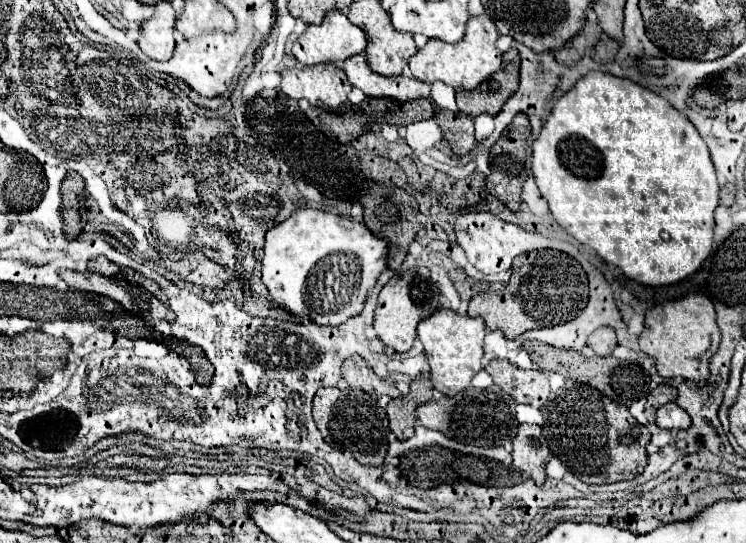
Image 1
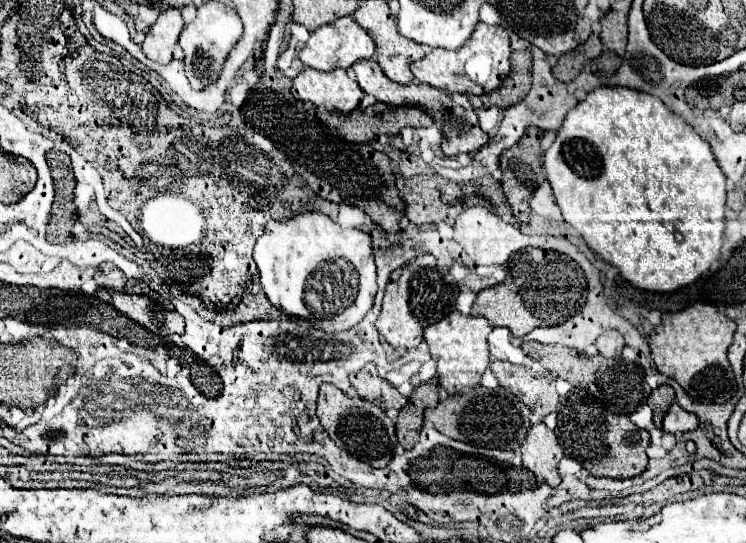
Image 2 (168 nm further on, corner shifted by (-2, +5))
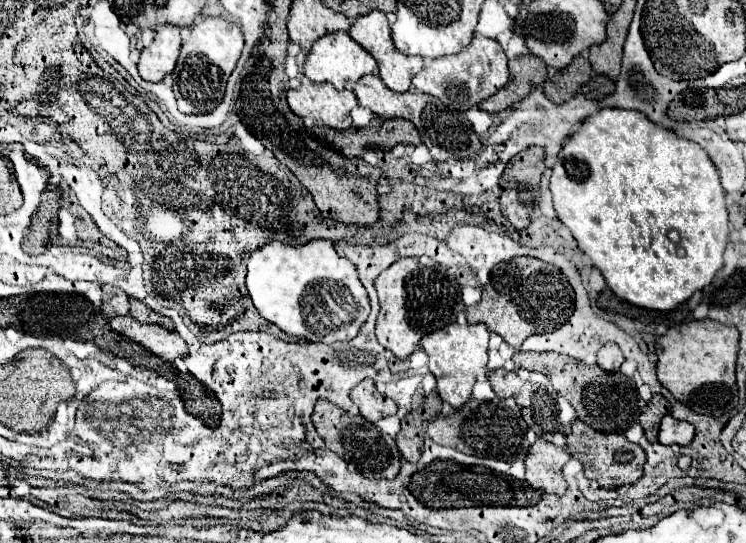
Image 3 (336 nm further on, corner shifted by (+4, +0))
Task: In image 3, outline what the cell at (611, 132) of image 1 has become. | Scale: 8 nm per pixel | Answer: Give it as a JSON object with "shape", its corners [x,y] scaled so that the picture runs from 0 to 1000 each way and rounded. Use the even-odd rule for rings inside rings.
{"shape":[[[803,203],[798,214],[787,217],[776,243],[771,243],[755,276],[747,287],[747,298],[741,306],[739,320],[739,354],[741,354],[741,376],[749,405],[765,424],[771,435],[776,457],[790,471],[792,486],[808,505],[814,527],[838,556],[867,567],[867,571],[883,571],[897,575],[905,571],[910,560],[921,556],[934,534],[942,534],[948,523],[956,519],[958,505],[969,494],[969,464],[977,449],[977,409],[975,409],[975,383],[972,383],[972,354],[964,335],[961,309],[950,295],[948,280],[918,254],[905,250],[899,239],[886,236],[883,228],[870,225],[859,206],[849,203]]]}

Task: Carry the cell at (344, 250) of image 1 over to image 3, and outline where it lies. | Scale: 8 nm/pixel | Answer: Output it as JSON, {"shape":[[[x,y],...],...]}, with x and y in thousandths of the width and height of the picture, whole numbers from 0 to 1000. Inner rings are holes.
{"shape":[[[420,442],[403,453],[363,446],[347,457],[334,475],[331,534],[358,593],[412,630],[473,626],[497,575],[495,545],[479,512],[476,490],[454,471],[441,442]]]}

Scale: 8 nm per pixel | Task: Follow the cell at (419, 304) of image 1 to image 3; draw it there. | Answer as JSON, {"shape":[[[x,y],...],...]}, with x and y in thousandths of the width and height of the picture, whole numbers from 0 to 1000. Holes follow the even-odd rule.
{"shape":[[[572,471],[532,479],[505,508],[503,530],[511,560],[503,608],[505,626],[538,663],[562,645],[562,626],[567,615],[610,593],[613,578],[623,571],[618,552],[618,527],[613,516],[602,512],[599,501]]]}

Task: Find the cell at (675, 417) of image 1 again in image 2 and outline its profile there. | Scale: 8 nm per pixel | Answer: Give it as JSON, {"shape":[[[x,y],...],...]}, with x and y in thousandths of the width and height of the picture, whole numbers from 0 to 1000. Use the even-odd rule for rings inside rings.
{"shape":[[[902,738],[902,746],[897,750],[897,757],[889,768],[889,790],[897,797],[918,797],[918,794],[929,794],[937,783],[934,768],[918,753],[910,750],[908,738]]]}

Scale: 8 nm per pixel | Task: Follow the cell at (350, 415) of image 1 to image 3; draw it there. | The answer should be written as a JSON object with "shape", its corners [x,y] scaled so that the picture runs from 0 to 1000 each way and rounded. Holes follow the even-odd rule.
{"shape":[[[428,737],[420,759],[420,785],[425,788],[428,803],[436,810],[438,825],[454,836],[460,847],[473,851],[479,866],[492,880],[529,880],[538,862],[538,836],[529,821],[529,810],[503,788],[503,781],[492,777],[487,766],[465,766],[454,748]]]}

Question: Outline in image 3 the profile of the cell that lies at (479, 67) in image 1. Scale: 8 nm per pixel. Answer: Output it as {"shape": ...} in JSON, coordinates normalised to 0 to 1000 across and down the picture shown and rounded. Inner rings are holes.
{"shape":[[[637,63],[631,81],[613,103],[578,110],[562,136],[554,140],[554,158],[570,173],[588,180],[597,195],[623,206],[629,199],[642,195],[642,188],[647,188],[650,180],[661,177],[669,162],[680,155],[680,147],[682,147],[680,103],[669,85],[669,77],[650,74],[642,63]]]}

